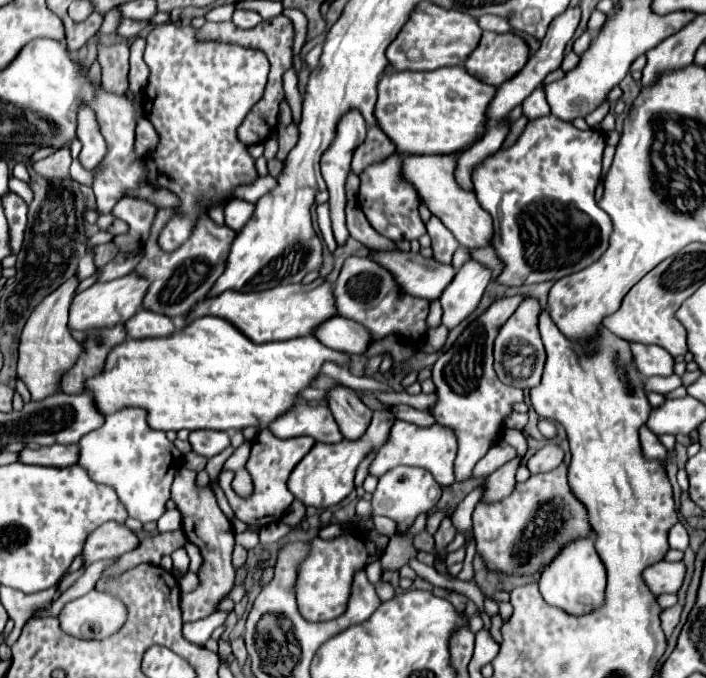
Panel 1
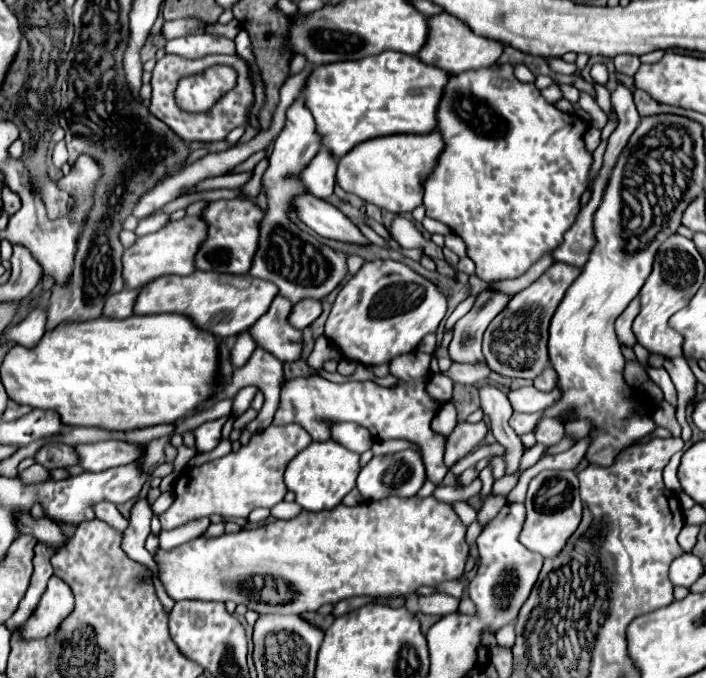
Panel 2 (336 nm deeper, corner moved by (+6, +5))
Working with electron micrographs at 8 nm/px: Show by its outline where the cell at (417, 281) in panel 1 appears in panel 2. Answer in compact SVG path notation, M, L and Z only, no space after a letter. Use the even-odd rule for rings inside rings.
M302 193L296 195L292 201L292 209L298 219L316 231L320 237L336 239L336 241L350 241L350 243L368 243L366 237L338 211L324 199L316 199L314 195Z

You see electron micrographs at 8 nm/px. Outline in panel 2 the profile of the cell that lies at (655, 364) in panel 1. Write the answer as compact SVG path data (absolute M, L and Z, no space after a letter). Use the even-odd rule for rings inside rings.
M634 297L630 301L630 305L624 309L624 313L616 319L616 335L618 335L622 345L632 347L636 343L636 337L634 337L634 331L632 331L632 323L634 323L638 311L640 311L640 299Z

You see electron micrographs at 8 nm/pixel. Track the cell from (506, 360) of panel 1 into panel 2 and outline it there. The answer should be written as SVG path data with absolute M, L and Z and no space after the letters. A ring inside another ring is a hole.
M554 263L542 277L538 277L530 287L514 295L508 305L492 319L484 333L484 359L490 369L504 377L522 377L522 379L536 379L544 367L548 365L548 327L550 319L564 299L566 289L574 283L576 275L582 269L566 263Z

